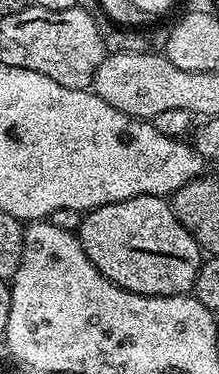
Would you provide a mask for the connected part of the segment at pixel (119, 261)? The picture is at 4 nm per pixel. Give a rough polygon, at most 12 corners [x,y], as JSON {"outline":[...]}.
{"outline":[[160,194],[100,206],[81,247],[119,288],[188,295],[203,261]]}

